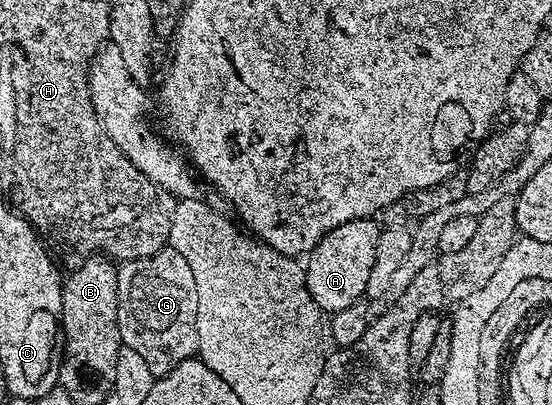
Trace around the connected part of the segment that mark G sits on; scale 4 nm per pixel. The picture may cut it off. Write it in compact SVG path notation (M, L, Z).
M165 247L154 255L146 255L142 259L123 262L117 268L116 274L118 275L118 331L120 332L121 346L130 351L138 351L138 355L142 355L142 359L146 359L150 371L157 375L169 373L171 369L178 367L178 363L193 360L199 354L200 348L198 347L198 287L194 287L194 271L190 271L190 263L186 263L186 259L182 259L182 255L178 255L178 251Z

